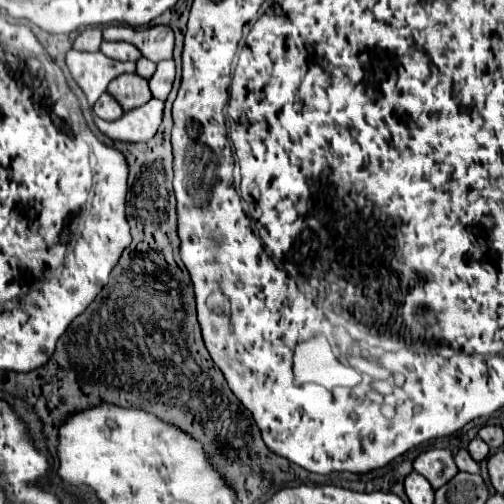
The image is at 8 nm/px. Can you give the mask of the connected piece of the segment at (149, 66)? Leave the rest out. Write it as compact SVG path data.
M142 57L142 59L136 63L136 73L142 75L142 77L146 77L146 79L150 79L150 77L154 75L154 71L156 71L156 63L148 61L146 57Z

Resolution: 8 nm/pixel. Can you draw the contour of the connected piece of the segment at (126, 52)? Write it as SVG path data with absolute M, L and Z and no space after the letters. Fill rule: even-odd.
M104 41L100 45L100 51L104 51L104 55L108 55L110 59L118 61L138 61L142 57L142 53L136 51L132 43L126 41Z

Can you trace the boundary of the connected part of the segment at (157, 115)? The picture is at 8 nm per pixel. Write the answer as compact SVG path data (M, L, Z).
M150 99L146 105L126 111L124 117L118 121L102 121L96 117L96 125L112 139L130 141L130 143L148 141L156 135L162 123L162 111L164 111L164 101Z

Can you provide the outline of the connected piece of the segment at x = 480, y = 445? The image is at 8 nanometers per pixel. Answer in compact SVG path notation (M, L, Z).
M476 437L476 439L470 441L468 451L470 451L470 455L472 455L476 461L482 461L482 459L486 459L486 457L490 455L490 447L488 447L480 437Z

